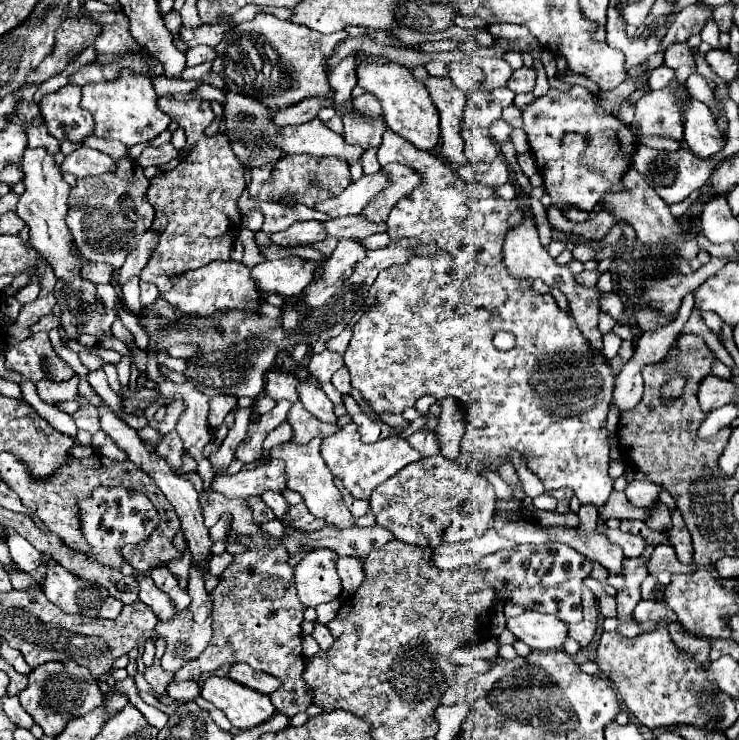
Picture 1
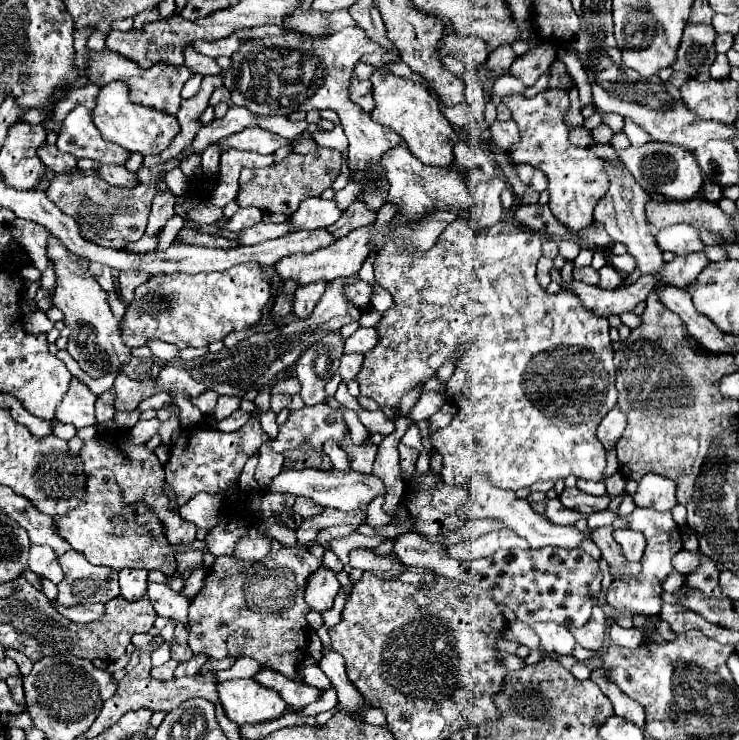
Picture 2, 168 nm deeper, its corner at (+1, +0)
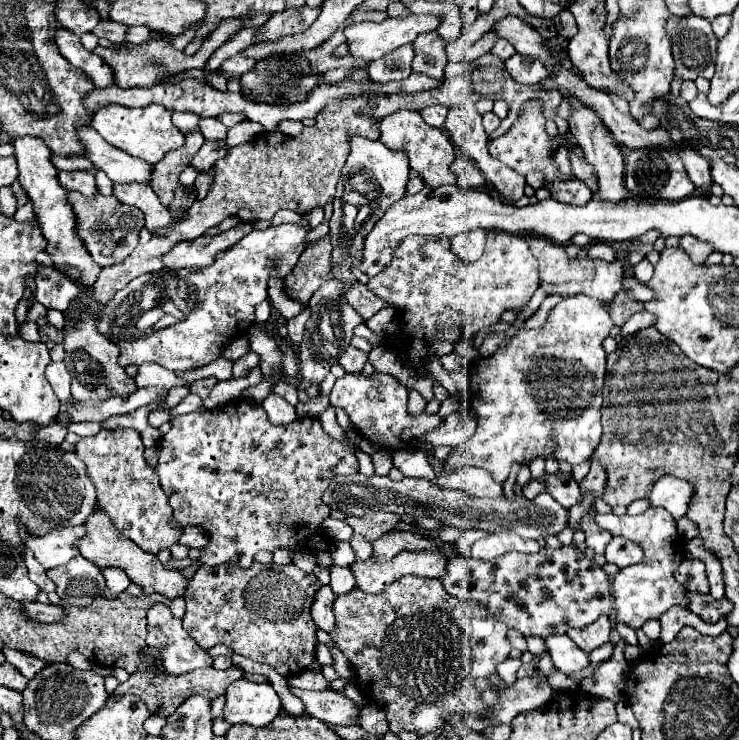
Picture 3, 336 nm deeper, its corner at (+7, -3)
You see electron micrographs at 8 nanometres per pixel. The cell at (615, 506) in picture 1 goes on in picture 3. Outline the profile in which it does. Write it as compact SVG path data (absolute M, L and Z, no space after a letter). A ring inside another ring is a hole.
M556 471L556 473L544 473L544 485L546 485L546 491L560 503L564 505L566 509L570 509L572 505L576 505L582 497L580 489L578 489L578 483L574 481L572 473L562 473L562 471Z

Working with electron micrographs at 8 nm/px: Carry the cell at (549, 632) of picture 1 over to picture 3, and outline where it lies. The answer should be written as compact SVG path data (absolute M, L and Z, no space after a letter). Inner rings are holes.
M568 635L546 637L546 645L548 645L548 653L552 657L554 667L566 675L582 671L590 665L590 655L582 651Z

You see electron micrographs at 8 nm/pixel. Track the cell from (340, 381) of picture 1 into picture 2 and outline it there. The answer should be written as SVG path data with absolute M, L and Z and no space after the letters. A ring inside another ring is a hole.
M344 354L340 358L340 368L338 368L342 382L348 384L350 380L354 380L354 376L360 370L360 364L362 364L362 354Z

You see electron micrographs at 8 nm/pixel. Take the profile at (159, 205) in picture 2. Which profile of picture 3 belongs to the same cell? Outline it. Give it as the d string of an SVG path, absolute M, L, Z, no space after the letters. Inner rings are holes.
M196 127L196 129L188 131L186 143L180 149L166 153L162 157L162 161L154 165L156 173L152 177L152 189L164 205L170 205L170 201L174 197L174 189L178 187L178 175L188 165L190 157L194 157L198 153L202 143L204 143L204 137L200 133L200 127Z

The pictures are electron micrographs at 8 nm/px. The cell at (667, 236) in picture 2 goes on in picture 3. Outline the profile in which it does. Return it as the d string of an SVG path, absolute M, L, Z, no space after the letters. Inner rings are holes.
M692 235L680 237L680 247L692 257L694 263L704 263L708 259L708 255L714 253L714 245L712 243L700 241L700 239L692 237Z

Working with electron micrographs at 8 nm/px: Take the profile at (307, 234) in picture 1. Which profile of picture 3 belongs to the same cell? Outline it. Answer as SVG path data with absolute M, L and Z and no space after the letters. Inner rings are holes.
M240 221L236 227L216 233L216 235L202 235L194 241L180 241L172 251L162 257L166 269L184 269L184 267L208 267L214 261L214 255L230 249L240 241L244 235L252 231L250 223Z

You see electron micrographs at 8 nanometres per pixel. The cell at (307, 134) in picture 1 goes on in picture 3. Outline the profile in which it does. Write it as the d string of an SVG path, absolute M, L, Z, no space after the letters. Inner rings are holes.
M206 141L200 151L192 157L190 165L196 169L196 171L210 171L210 167L220 159L224 157L228 151L226 151L226 145L224 143L218 143L218 141Z

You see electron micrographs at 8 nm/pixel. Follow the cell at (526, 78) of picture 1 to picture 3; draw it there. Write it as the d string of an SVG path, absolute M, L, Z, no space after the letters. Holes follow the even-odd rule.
M520 53L512 55L506 61L506 69L514 81L524 85L536 85L548 77L548 71L544 65L540 65L540 61L532 61L532 57L524 57Z

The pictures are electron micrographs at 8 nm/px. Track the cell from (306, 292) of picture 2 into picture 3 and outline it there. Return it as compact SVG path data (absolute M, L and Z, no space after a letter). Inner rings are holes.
M304 309L302 315L298 315L298 317L294 317L294 319L288 321L286 327L288 327L288 333L290 333L290 341L292 341L294 345L300 345L300 343L302 343L306 321L308 321L308 309Z

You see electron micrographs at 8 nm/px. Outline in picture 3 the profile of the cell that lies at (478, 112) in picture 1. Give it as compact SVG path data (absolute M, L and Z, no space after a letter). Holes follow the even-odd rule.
M432 105L432 107L426 107L422 111L418 111L422 115L422 119L432 125L432 127L442 127L444 125L444 117L448 113L448 109L444 109L444 105Z

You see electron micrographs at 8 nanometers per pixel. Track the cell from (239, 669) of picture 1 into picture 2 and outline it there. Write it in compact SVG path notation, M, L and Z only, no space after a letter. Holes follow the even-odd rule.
M262 668L254 674L254 680L274 692L278 692L286 702L288 706L296 708L296 710L302 710L304 706L308 706L310 702L316 702L318 700L318 694L320 690L314 688L314 686L308 686L308 684L298 684L286 676L282 676L280 672L274 672L270 668Z

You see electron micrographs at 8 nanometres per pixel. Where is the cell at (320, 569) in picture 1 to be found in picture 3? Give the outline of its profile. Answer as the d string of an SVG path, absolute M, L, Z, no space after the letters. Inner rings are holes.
M324 585L320 589L320 593L316 593L316 601L312 605L312 619L326 633L332 633L336 627L336 619L334 619L334 611L332 611L334 601L336 601L336 595L332 593L332 589L328 585Z

